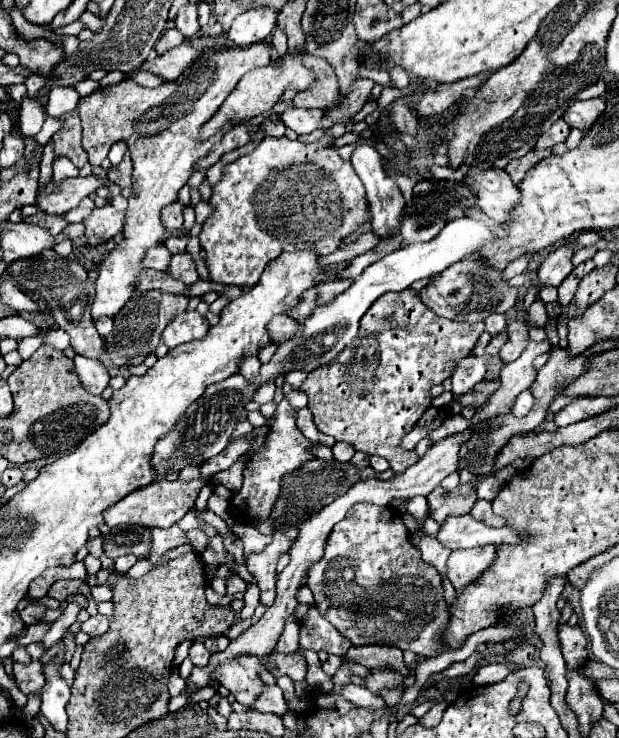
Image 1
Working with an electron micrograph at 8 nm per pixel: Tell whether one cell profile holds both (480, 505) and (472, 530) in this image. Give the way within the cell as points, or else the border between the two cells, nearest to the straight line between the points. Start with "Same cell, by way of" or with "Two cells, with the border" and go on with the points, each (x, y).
Two cells, with the border (469, 513), (473, 518), (476, 518), (479, 522), (484, 522), (487, 526), (503, 527), (506, 525)

